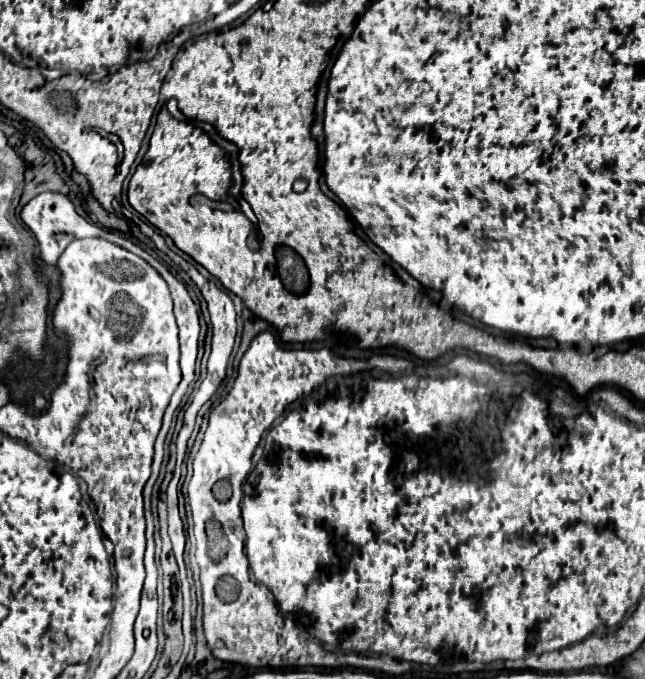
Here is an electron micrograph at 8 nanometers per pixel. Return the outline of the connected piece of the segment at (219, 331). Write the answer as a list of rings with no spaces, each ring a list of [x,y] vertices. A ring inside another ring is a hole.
[[[128,217],[130,221],[134,221],[138,227],[140,227],[140,231],[146,235],[146,237],[150,237],[152,241],[154,241],[154,245],[160,249],[160,251],[164,251],[180,269],[184,269],[188,275],[190,275],[190,279],[198,285],[198,289],[202,291],[202,295],[204,295],[204,299],[206,299],[206,303],[208,303],[208,309],[210,309],[210,319],[212,319],[212,353],[210,353],[210,359],[208,359],[208,375],[206,375],[206,379],[202,381],[202,385],[200,385],[200,389],[196,391],[196,395],[194,395],[194,399],[192,399],[192,403],[190,403],[190,407],[186,409],[186,415],[184,415],[184,427],[182,427],[182,431],[180,431],[180,435],[178,435],[178,441],[176,441],[176,447],[178,447],[178,455],[182,457],[184,453],[186,453],[186,443],[188,443],[188,437],[190,437],[190,433],[192,433],[192,429],[194,429],[194,421],[196,421],[196,415],[198,415],[198,411],[200,411],[200,407],[216,393],[216,389],[220,387],[220,383],[222,383],[222,379],[226,377],[226,367],[228,367],[228,359],[230,359],[230,353],[234,348],[235,338],[236,338],[236,311],[234,307],[233,300],[228,297],[228,293],[224,293],[222,289],[218,289],[214,283],[210,283],[208,279],[204,279],[200,273],[198,273],[198,269],[196,267],[192,267],[188,261],[184,261],[180,255],[176,255],[176,253],[172,253],[168,247],[166,247],[166,243],[164,243],[164,237],[152,227],[152,225],[148,225],[146,221],[142,221],[140,217]]]

